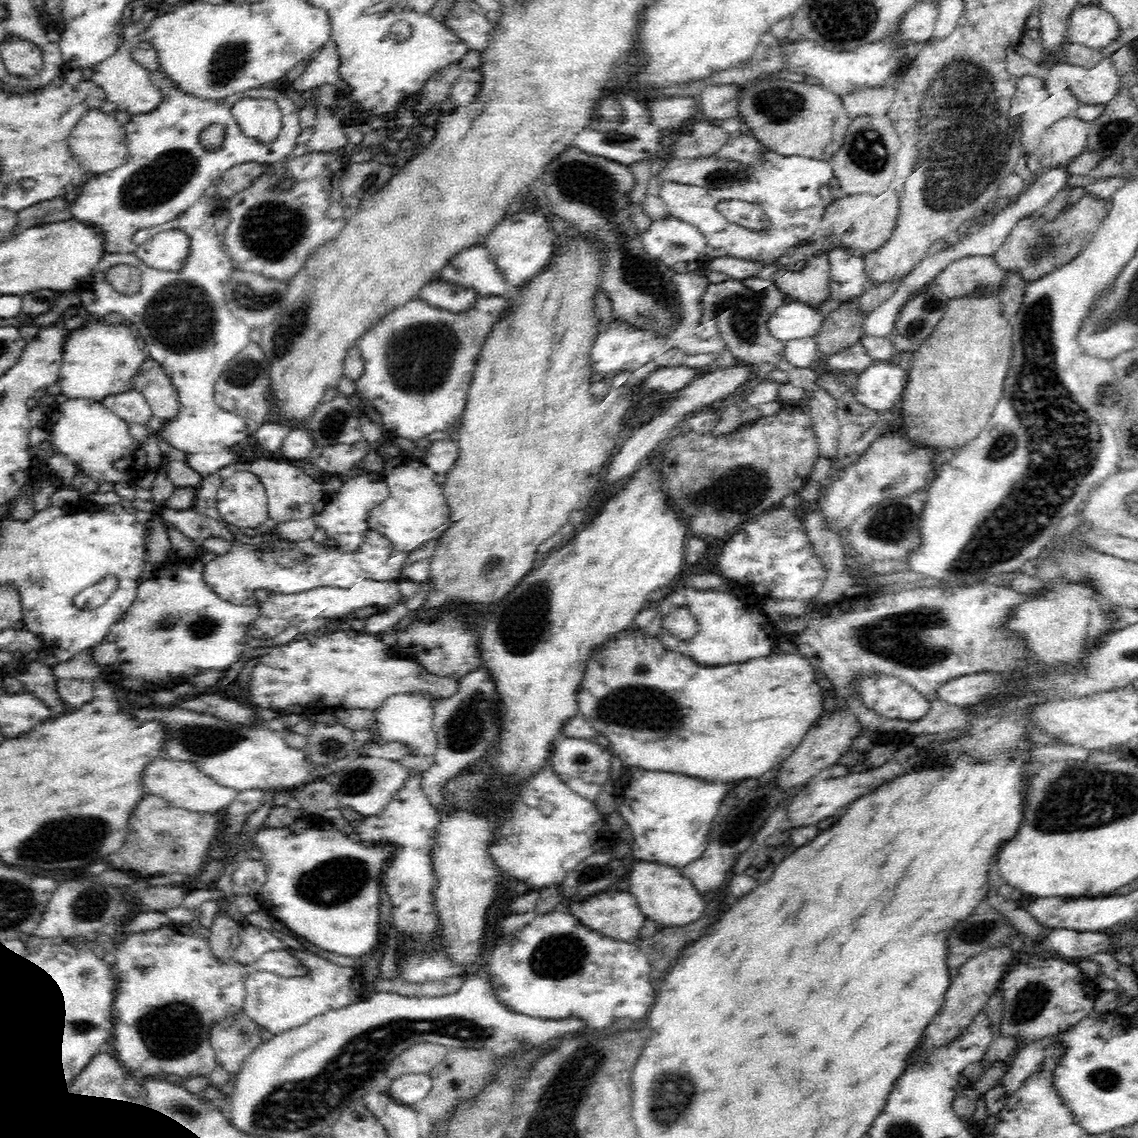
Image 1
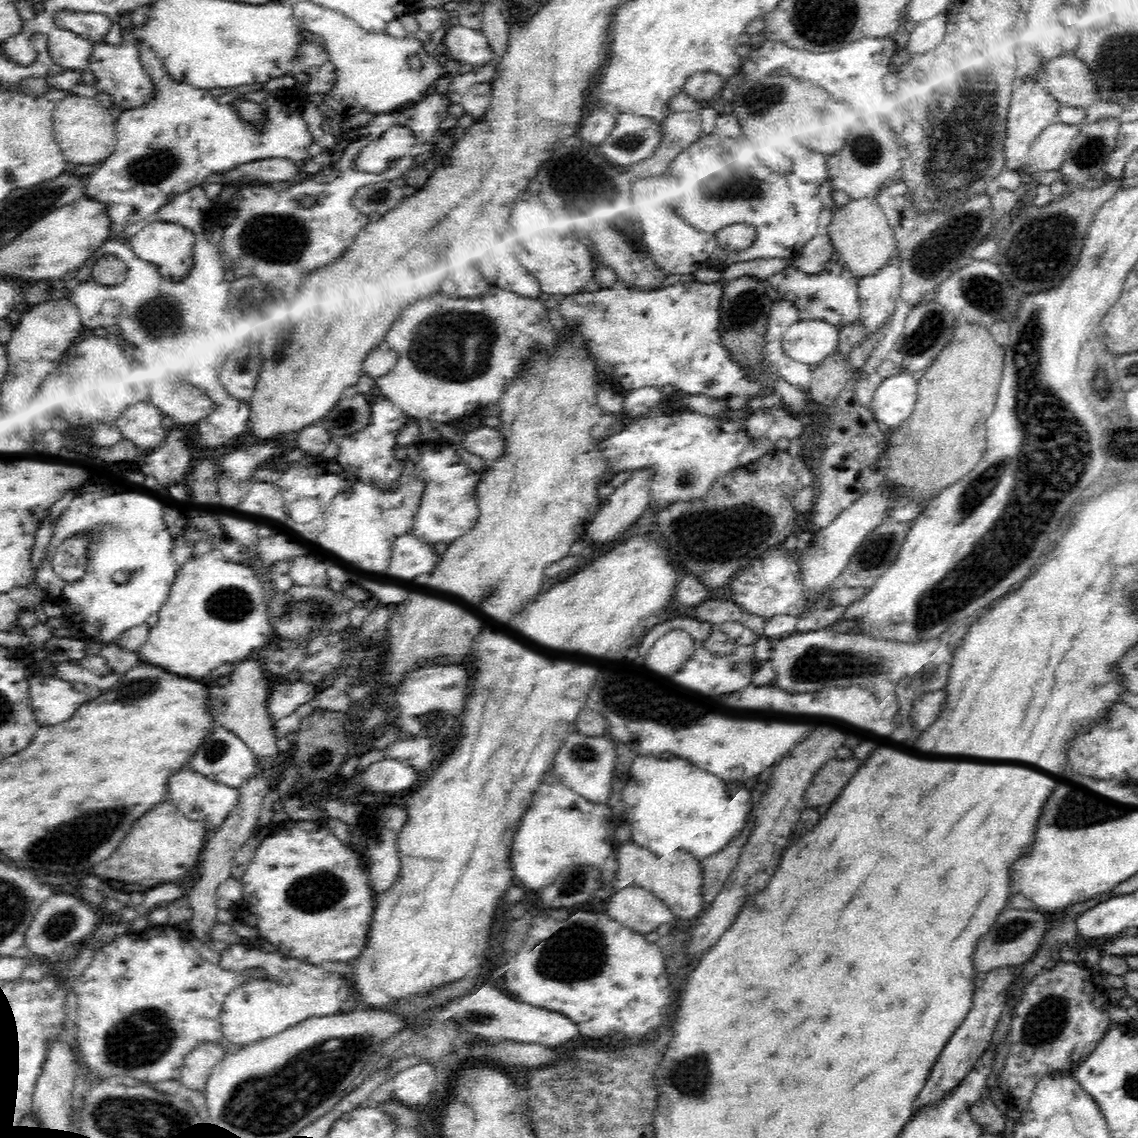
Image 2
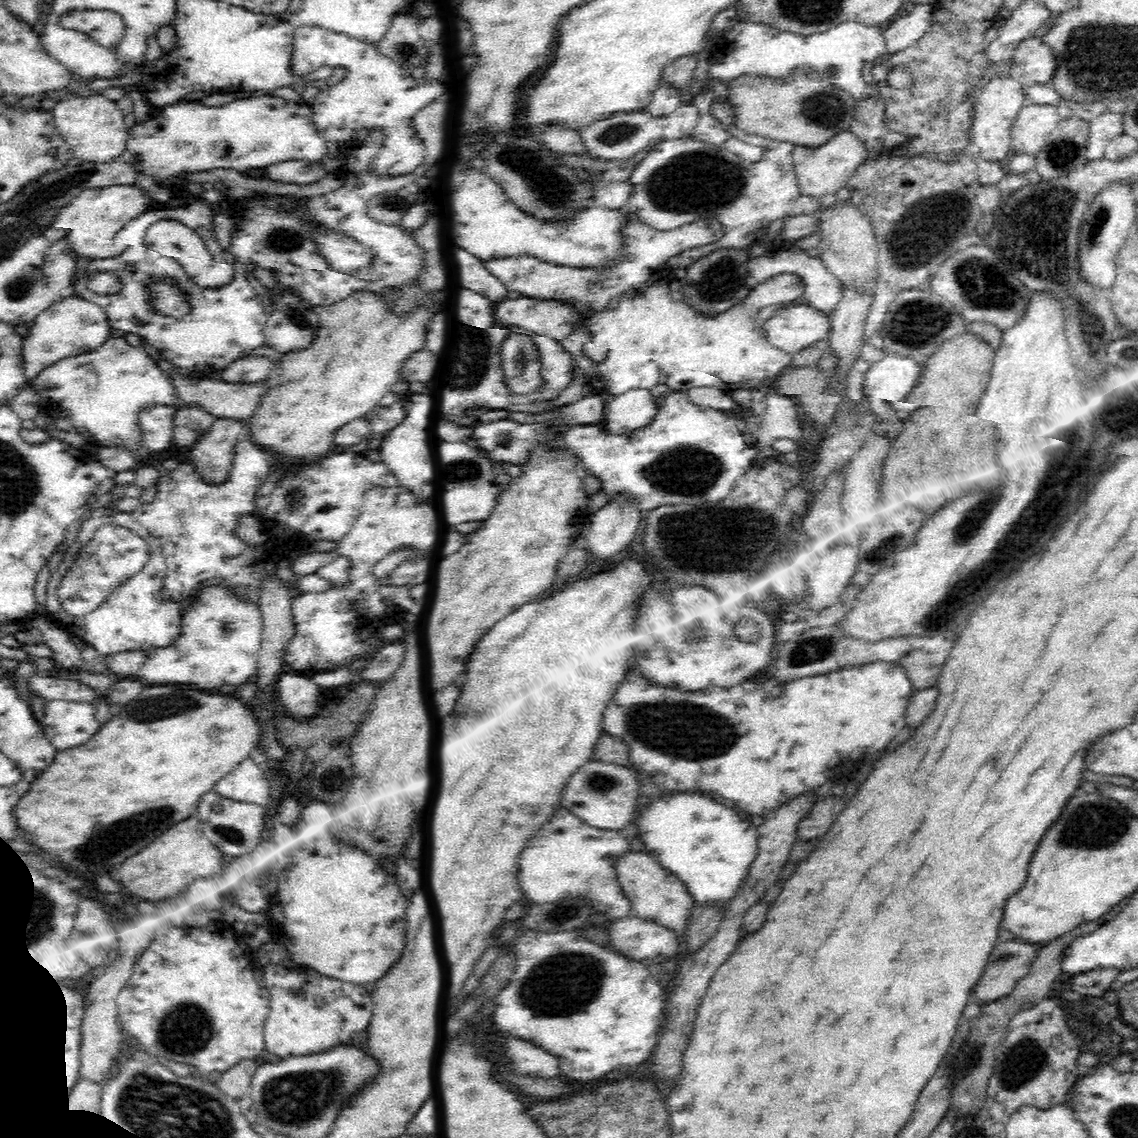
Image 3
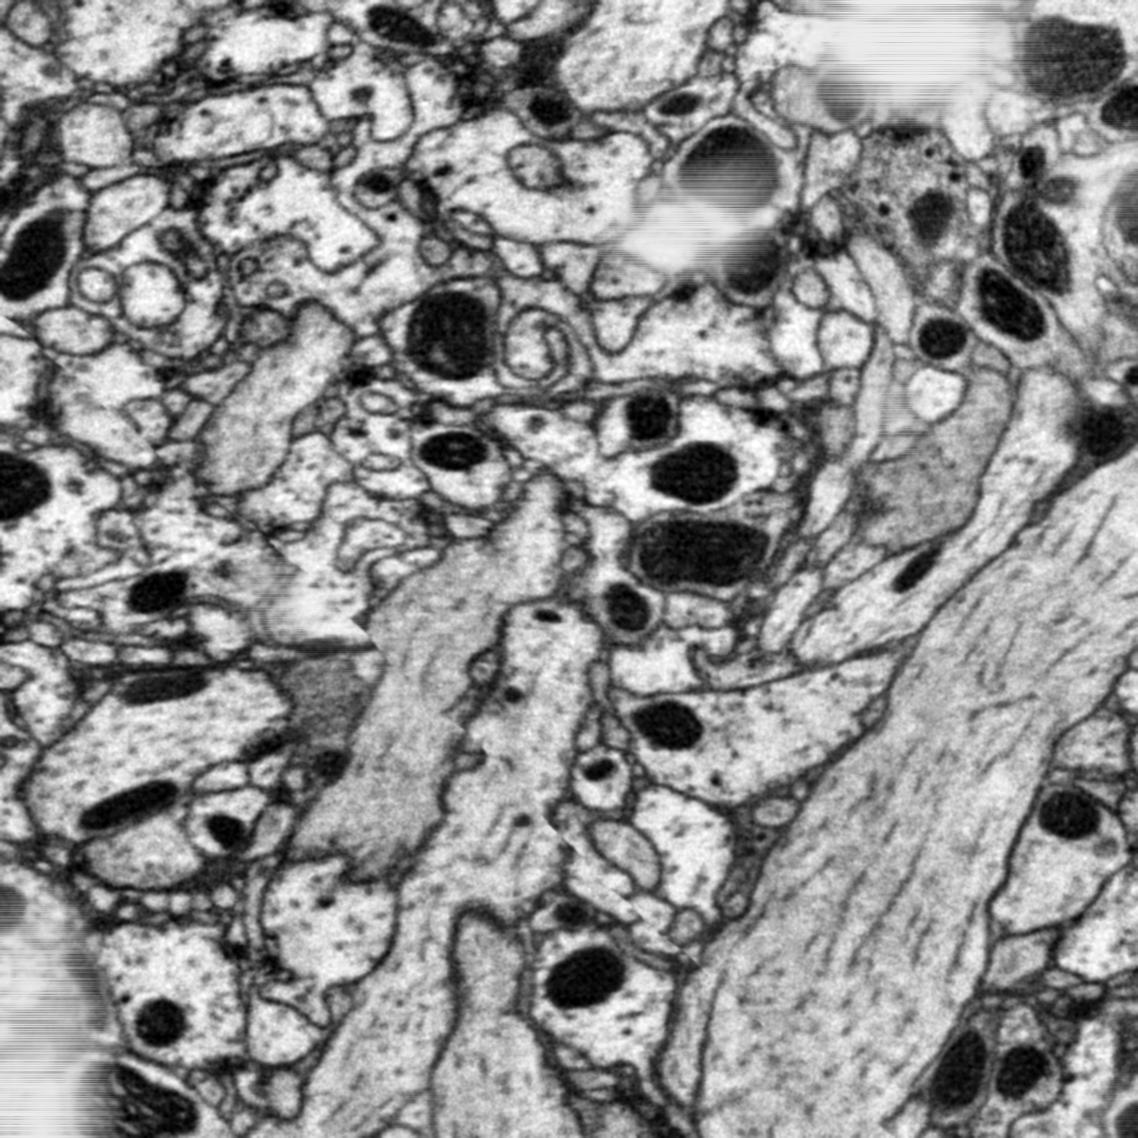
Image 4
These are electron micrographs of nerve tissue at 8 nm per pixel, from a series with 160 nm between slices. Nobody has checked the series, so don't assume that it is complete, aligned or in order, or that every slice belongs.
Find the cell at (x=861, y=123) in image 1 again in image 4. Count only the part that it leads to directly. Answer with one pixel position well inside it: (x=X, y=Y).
(x=829, y=160)

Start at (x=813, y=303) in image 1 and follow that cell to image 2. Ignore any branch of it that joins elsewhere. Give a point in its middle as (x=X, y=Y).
(x=813, y=259)

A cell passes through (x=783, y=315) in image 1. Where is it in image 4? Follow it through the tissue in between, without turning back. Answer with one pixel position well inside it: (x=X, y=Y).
(x=843, y=341)

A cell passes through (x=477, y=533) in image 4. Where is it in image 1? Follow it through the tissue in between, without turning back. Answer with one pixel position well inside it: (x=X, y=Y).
(x=284, y=567)

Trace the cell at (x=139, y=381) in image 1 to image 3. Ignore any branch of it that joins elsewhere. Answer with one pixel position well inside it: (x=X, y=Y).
(x=223, y=400)

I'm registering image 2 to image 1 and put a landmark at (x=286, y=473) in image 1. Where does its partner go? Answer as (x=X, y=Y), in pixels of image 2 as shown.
(x=298, y=470)

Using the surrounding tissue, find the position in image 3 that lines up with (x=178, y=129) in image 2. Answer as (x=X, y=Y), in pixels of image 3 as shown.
(x=185, y=130)

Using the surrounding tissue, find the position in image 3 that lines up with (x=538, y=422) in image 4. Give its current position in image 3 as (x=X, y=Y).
(x=542, y=433)

